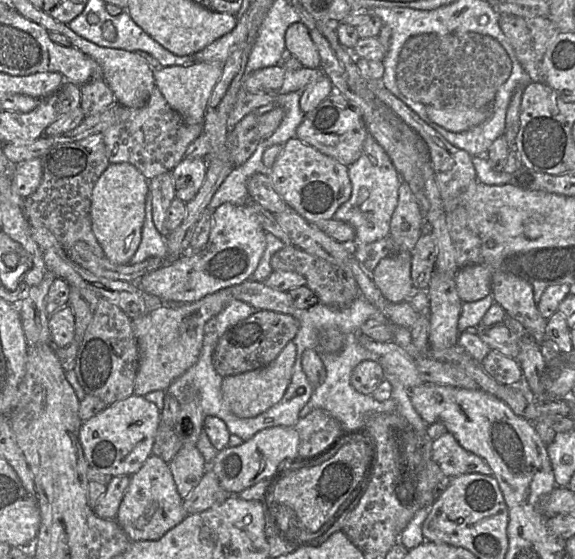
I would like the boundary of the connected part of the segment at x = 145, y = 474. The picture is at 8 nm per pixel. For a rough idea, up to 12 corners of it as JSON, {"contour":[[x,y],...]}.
{"contour":[[169,463],[130,476],[115,520],[131,542],[158,540],[188,515]]}

